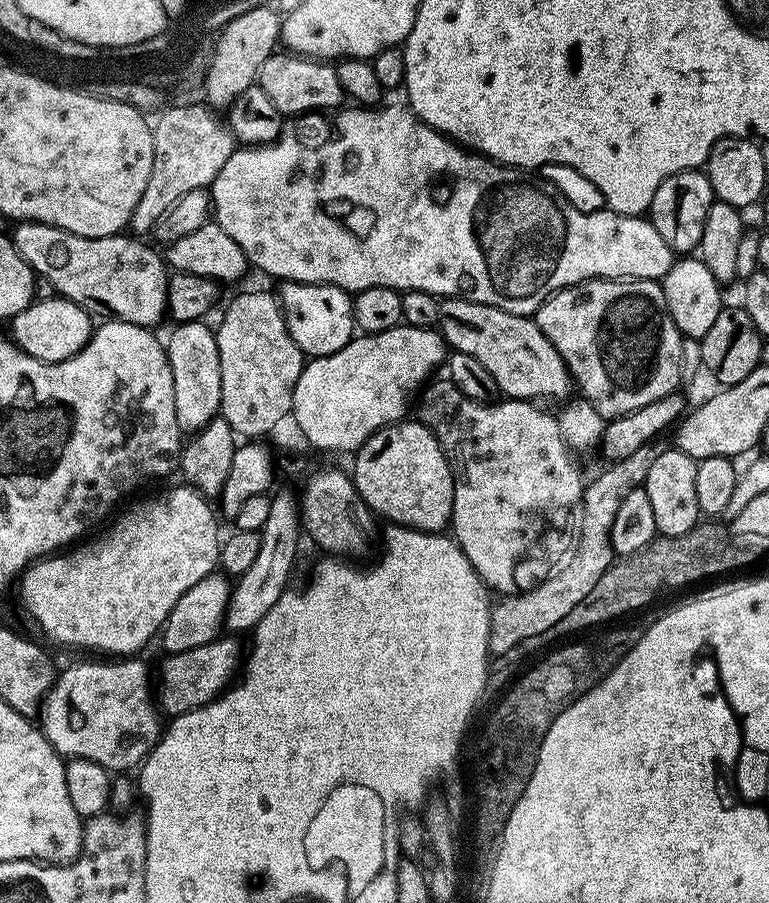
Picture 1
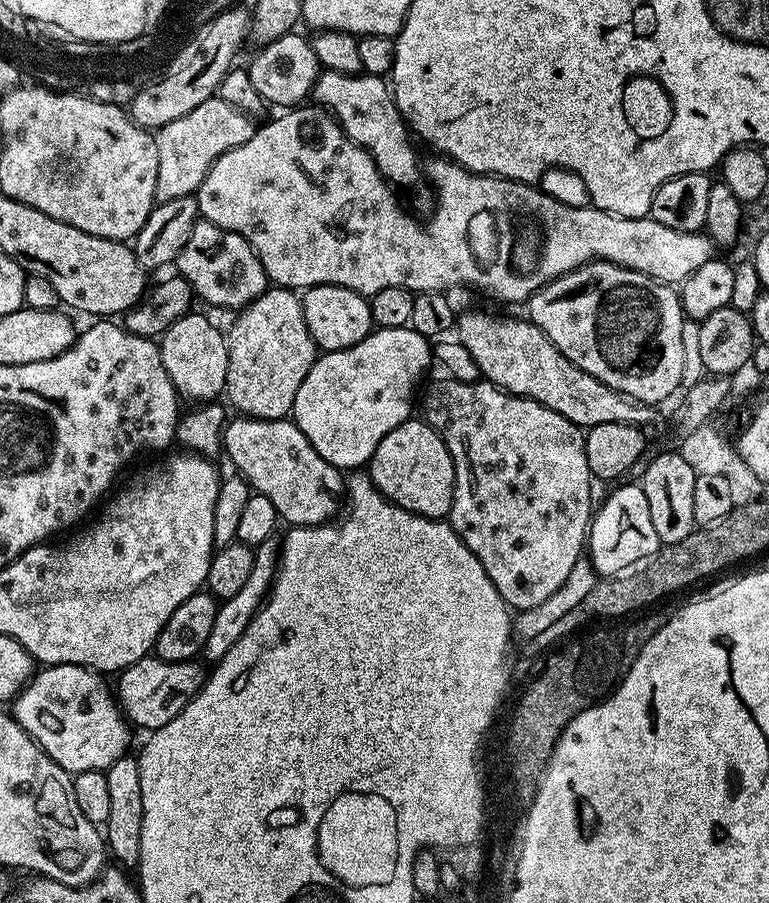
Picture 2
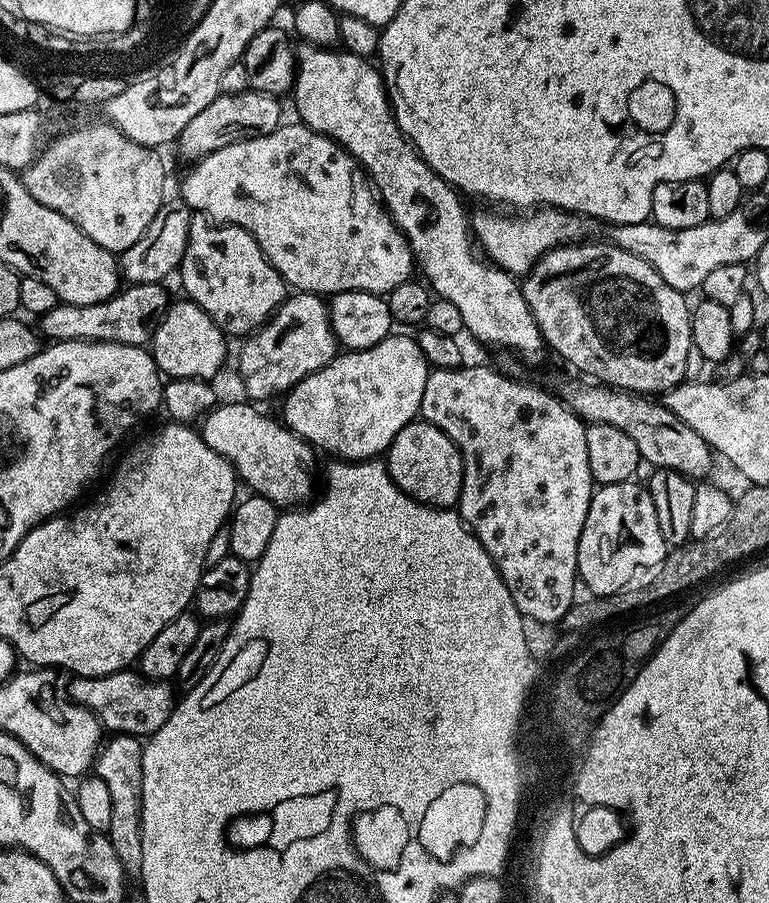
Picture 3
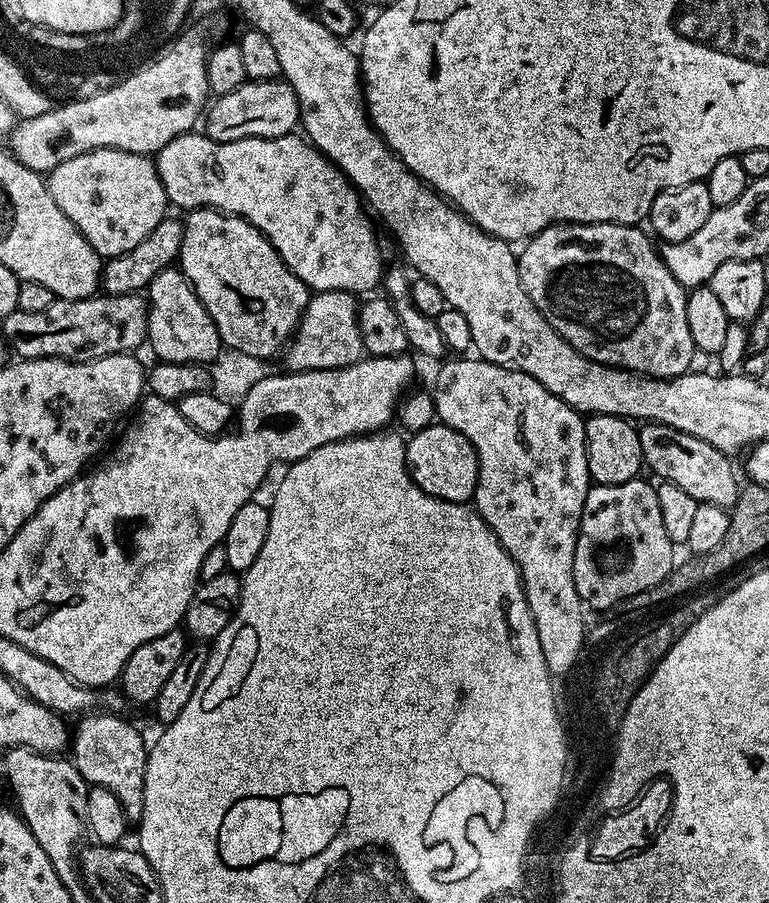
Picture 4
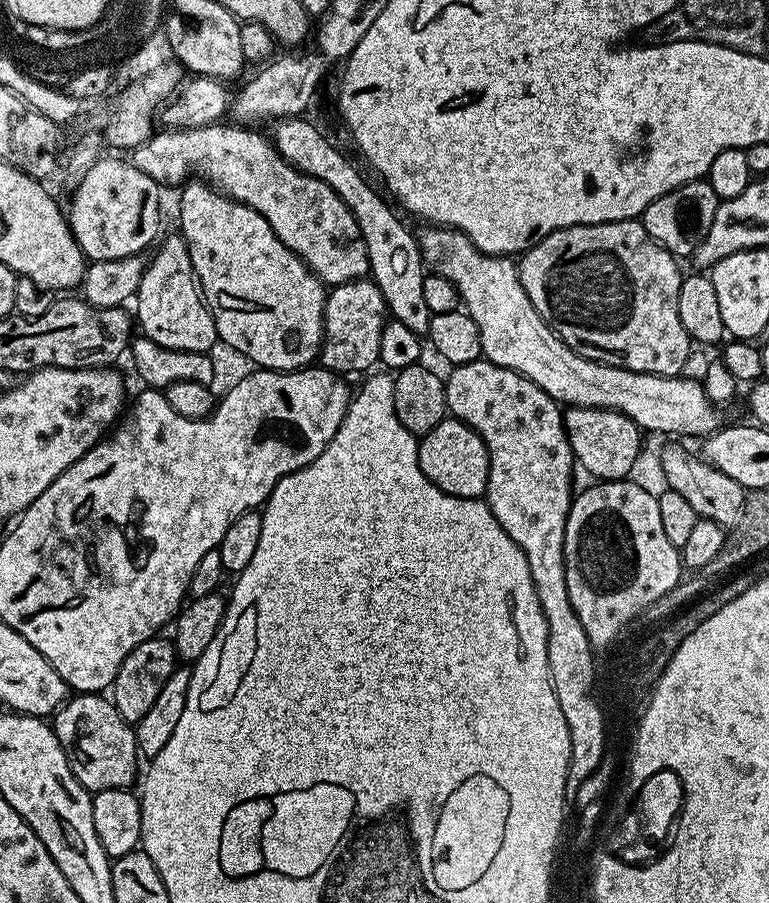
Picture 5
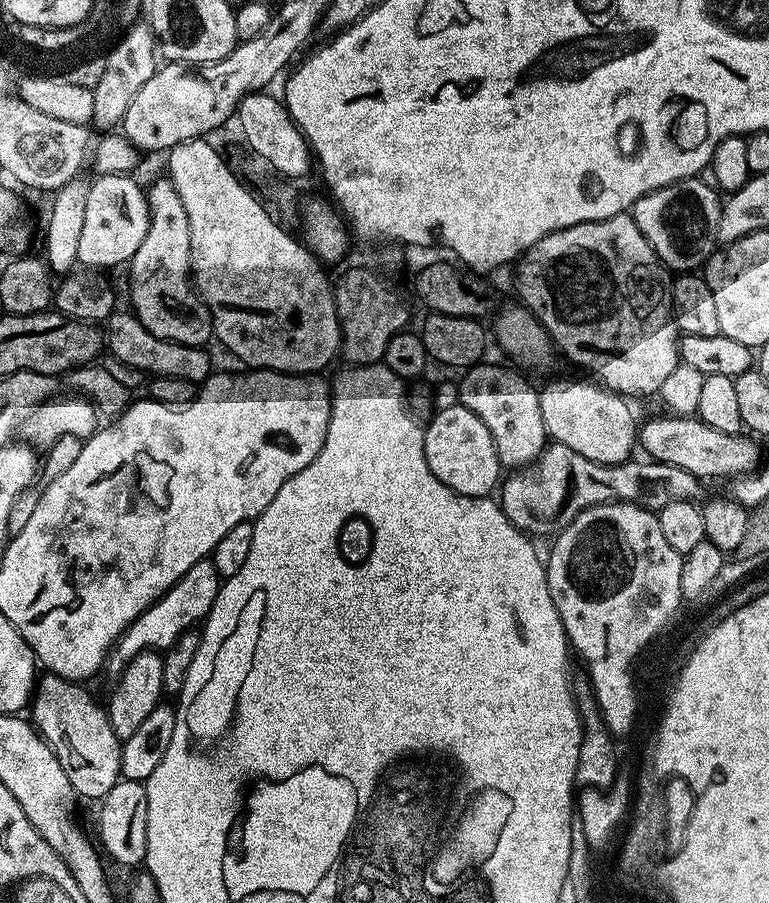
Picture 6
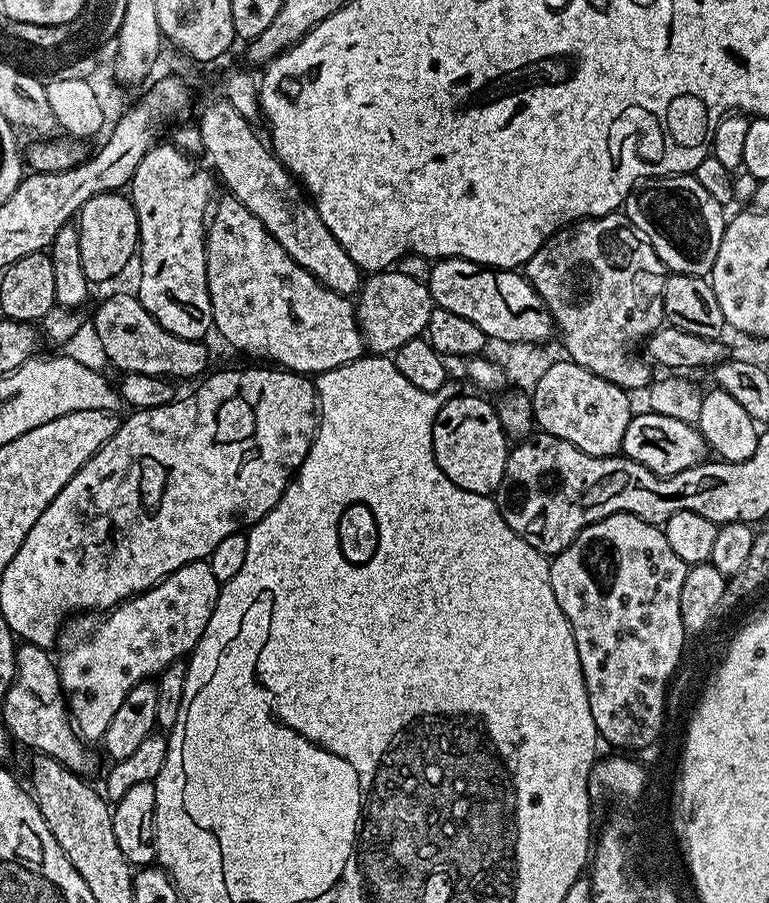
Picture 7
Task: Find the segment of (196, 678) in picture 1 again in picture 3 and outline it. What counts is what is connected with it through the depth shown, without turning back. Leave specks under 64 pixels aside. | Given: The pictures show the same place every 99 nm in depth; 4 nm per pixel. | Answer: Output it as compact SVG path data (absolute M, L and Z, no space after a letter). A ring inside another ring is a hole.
M136 670L101 676L72 676L69 681L68 699L95 714L100 719L101 729L108 731L109 728L109 733L121 736L153 736L159 728L166 726L166 718L170 718L178 703L177 689L169 681L147 680Z

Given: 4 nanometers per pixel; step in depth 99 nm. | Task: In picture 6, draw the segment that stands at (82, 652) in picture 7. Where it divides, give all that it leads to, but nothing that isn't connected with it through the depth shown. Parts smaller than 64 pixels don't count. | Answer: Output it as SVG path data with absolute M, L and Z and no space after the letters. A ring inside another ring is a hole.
M205 558L194 562L162 598L158 598L134 623L120 635L116 641L107 661L107 671L119 674L124 667L135 658L139 652L163 653L176 641L183 632L195 629L207 617L208 611L220 593L222 578L218 570L212 565L211 559ZM197 623L197 624L196 624Z

